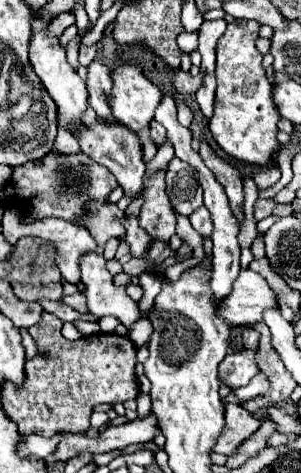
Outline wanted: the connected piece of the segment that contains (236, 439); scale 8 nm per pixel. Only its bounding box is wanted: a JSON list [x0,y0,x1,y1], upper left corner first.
[213,382,259,454]

